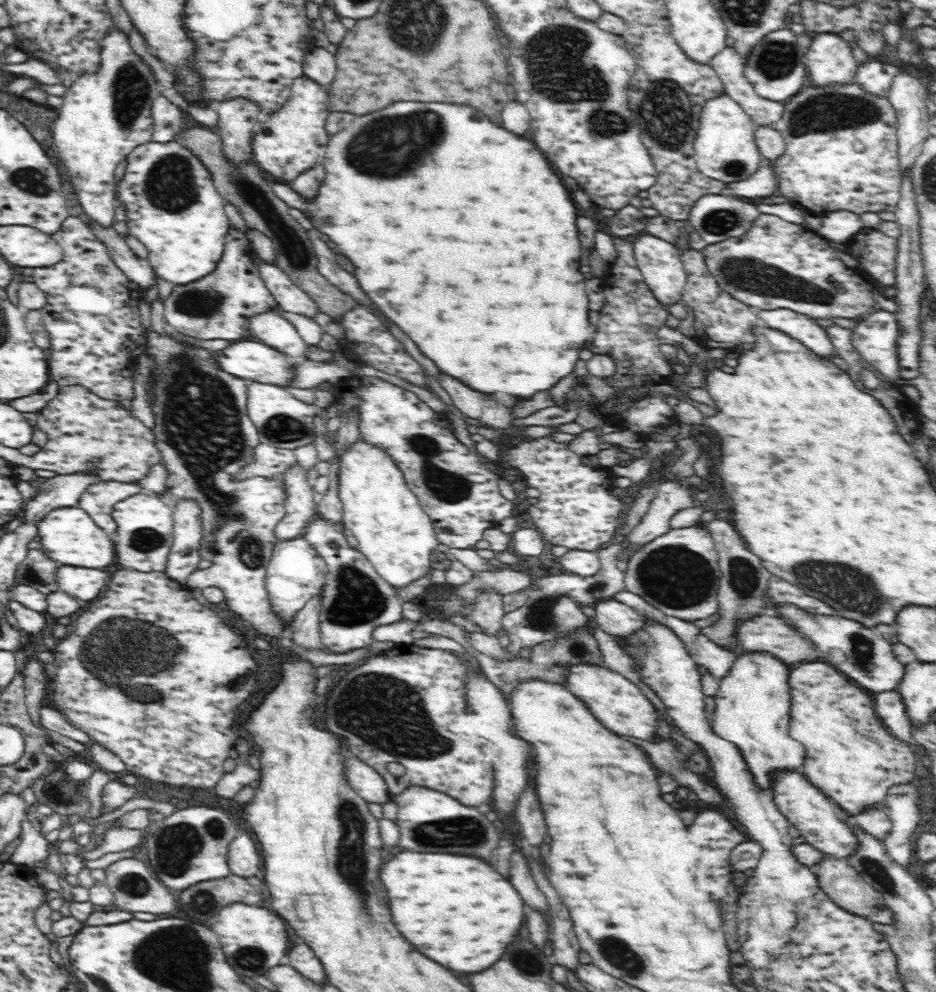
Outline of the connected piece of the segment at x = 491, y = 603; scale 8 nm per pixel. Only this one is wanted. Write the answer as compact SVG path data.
M484 590L478 594L473 611L467 616L468 622L478 626L482 633L497 636L502 630L501 618L506 614L502 609L502 594Z

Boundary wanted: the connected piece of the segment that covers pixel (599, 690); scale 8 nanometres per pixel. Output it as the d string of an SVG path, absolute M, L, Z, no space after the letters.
M580 663L568 667L562 683L608 730L618 735L655 742L657 721L662 711L627 677L606 666Z

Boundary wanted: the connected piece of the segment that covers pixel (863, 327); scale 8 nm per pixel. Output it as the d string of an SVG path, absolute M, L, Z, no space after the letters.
M882 310L867 314L857 320L856 327L851 329L851 341L853 347L860 356L875 368L875 372L883 379L898 385L902 384L899 374L899 358L897 355L897 338L899 326L894 312L882 312Z

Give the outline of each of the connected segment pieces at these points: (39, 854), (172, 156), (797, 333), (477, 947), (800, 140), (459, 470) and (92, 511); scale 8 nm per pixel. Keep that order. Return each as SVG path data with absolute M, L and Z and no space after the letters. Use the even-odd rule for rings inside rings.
M25 818L22 820L20 844L10 856L11 863L33 868L38 862L48 861L48 844L49 842Z
M178 140L147 142L136 146L125 159L124 176L115 184L117 205L121 203L126 208L129 234L146 247L147 259L157 276L172 284L190 284L214 272L224 252L224 236L230 223L224 211L224 197L216 190L208 169Z
M776 308L776 310L770 311L759 310L759 318L764 320L764 324L768 328L774 328L793 339L795 338L806 348L811 349L814 354L818 354L820 358L835 355L832 342L828 342L826 330L809 316L787 308ZM828 348L832 348L832 350L828 350Z
M400 852L380 868L398 932L424 956L454 972L480 972L504 954L524 922L522 898L490 864L472 856Z
M857 82L852 84L826 84L825 86L813 86L807 84L796 92L792 98L783 103L784 110L780 120L772 126L784 137L784 152L775 160L773 169L778 182L777 192L790 200L803 210L812 211L815 214L823 215L834 211L850 211L856 214L863 212L895 212L899 196L901 194L902 175L899 169L897 155L898 141L896 136L896 115L890 101L886 96L876 96L866 92Z
M375 376L344 377L334 384L331 393L335 398L334 403L340 404L338 417L342 419L351 411L358 412L361 439L392 457L394 464L402 471L408 488L416 495L431 519L438 542L451 548L474 548L476 542L483 538L484 530L496 528L500 521L512 517L512 501L505 499L500 493L498 476L484 465L480 455L474 450L468 450L450 432L450 420L446 418L446 413L436 414L416 394Z
M98 481L90 484L82 494L77 506L85 510L99 528L108 535L113 536L117 530L113 520L113 506L126 497L144 492L138 481Z

